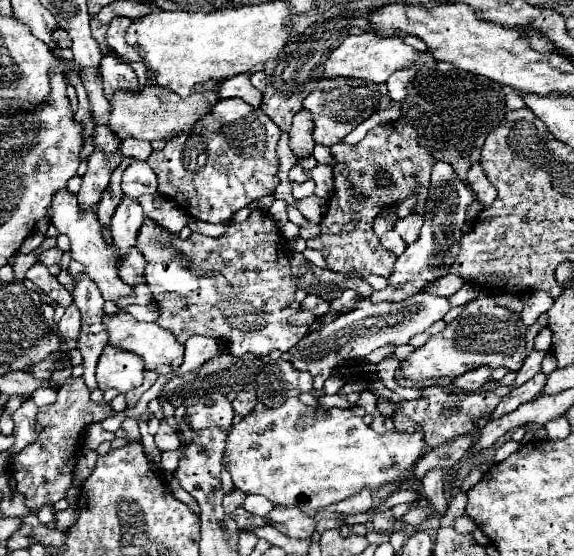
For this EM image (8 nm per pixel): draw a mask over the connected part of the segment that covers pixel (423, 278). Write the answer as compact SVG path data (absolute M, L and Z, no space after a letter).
M438 161L432 171L432 183L430 183L430 195L426 203L426 215L424 215L424 225L420 231L420 239L412 245L406 247L406 251L396 259L392 275L388 277L388 287L382 291L374 291L370 301L404 301L416 293L422 293L426 285L432 281L440 279L446 275L446 271L438 269L448 269L456 261L456 255L460 247L456 247L458 239L462 237L462 225L466 221L466 209L468 205L476 199L474 191L462 183L456 175L454 169L448 167L448 163Z

